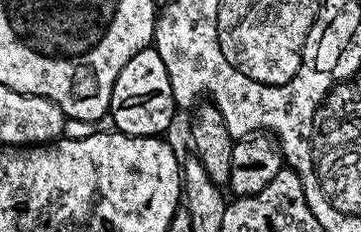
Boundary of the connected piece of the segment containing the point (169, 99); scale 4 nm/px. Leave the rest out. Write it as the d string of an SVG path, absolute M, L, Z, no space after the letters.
M154 46L141 49L136 55L129 57L125 69L117 73L109 114L115 122L115 130L122 135L159 137L164 134L162 131L170 129L177 114L173 85L169 85L165 61L161 61L161 53L157 53Z

